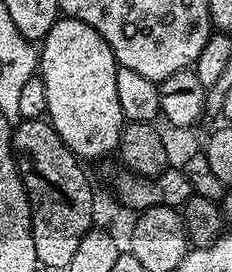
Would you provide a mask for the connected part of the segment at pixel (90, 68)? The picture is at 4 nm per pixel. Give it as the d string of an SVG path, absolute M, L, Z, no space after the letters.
M59 16L40 42L40 76L46 96L45 116L56 131L56 135L60 135L60 139L79 159L102 157L105 153L113 154L118 148L118 136L124 124L120 99L116 99L118 68L120 66L114 60L104 38L92 27L88 27L88 23L78 21L74 17Z

